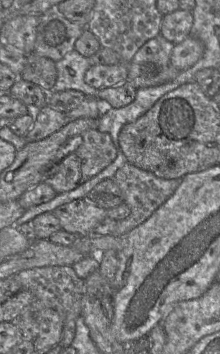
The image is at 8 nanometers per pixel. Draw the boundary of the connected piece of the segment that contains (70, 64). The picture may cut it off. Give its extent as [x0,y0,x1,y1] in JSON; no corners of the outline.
[53,50,98,98]

